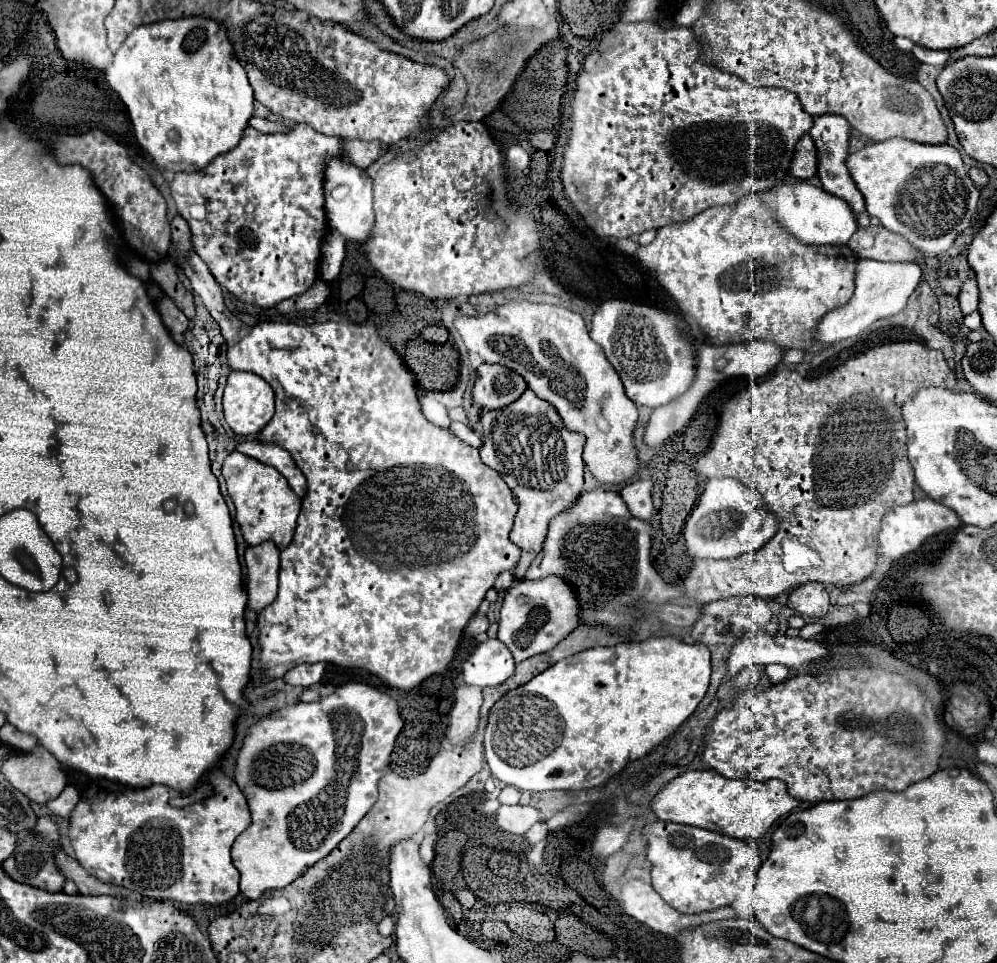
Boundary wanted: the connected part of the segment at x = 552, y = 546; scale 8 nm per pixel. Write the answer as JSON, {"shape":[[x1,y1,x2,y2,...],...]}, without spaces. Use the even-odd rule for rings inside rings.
{"shape":[[604,487,582,491,572,507,550,521,544,547,530,563,526,579,556,575,568,581,580,601,580,625,600,625,606,627,608,633,618,633,620,637,628,637,628,641,640,643,654,637,662,627,662,621,656,613,638,609,638,605,664,605,684,595,680,587,668,585,652,567,650,547,650,523,632,517,620,493]]}

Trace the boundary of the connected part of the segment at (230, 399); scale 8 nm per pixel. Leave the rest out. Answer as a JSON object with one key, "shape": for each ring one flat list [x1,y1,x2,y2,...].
{"shape":[[232,371,224,389,224,419,236,435,256,435,274,415,274,391,272,387,254,373]]}

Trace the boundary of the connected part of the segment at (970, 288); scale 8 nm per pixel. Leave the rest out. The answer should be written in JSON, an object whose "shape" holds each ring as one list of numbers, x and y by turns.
{"shape":[[968,279,968,281,962,283,958,301,960,301,960,307,962,307,964,315,968,315,968,313,972,313,972,311,978,309,978,287,976,287,976,279]]}

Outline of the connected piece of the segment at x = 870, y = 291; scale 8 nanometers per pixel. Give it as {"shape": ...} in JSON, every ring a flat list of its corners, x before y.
{"shape":[[858,259,856,291,852,299,848,301,848,305,840,309,832,309,820,319,820,323,816,325,812,333,812,341,820,345,834,345,834,343,840,343,842,339,856,337,878,319,900,313,906,307,914,289,918,287,920,279,922,279,922,269,918,263,882,263,882,261]]}

